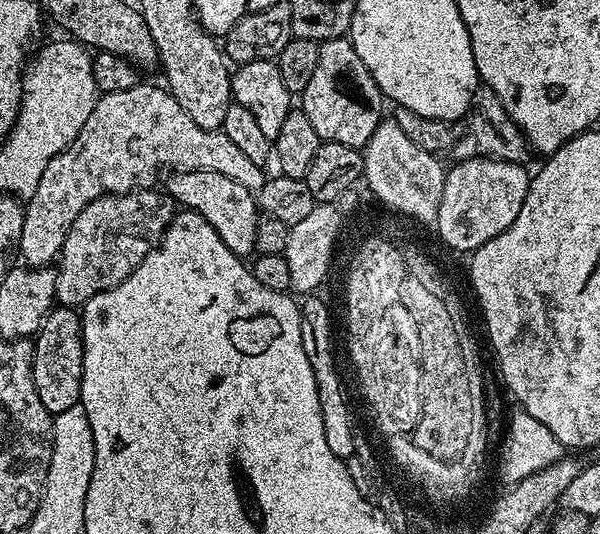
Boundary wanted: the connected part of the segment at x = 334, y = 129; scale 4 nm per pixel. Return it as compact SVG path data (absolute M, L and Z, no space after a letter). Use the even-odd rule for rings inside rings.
M350 37L330 38L319 47L317 69L301 95L301 109L309 116L313 132L324 142L336 142L362 148L384 121L383 93L377 88L369 68L361 64L361 56L353 48Z

